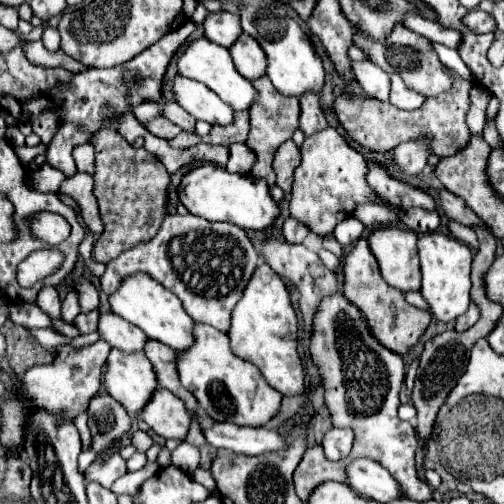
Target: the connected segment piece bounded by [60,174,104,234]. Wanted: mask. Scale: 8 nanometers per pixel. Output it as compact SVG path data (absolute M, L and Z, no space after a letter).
M74 174L74 176L66 178L64 184L60 186L60 192L76 198L76 202L82 208L82 216L84 216L86 224L90 226L90 230L94 234L102 234L104 226L100 220L98 202L92 194L92 174Z

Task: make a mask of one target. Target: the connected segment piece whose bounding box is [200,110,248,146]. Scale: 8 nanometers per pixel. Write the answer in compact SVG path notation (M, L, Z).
M234 112L234 120L228 126L220 126L214 124L210 134L200 138L202 142L208 144L222 144L222 146L230 146L234 142L244 142L244 134L248 134L248 112Z

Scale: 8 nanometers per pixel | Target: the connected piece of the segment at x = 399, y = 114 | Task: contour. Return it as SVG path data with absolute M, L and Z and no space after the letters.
M448 68L448 74L450 78L454 78L452 82L452 88L448 92L442 92L434 98L426 98L424 104L412 112L406 112L406 110L398 110L394 108L390 102L380 102L376 98L366 98L366 96L356 96L356 94L340 94L334 98L334 112L342 124L342 128L348 132L348 136L352 140L356 140L362 148L366 150L372 150L372 152L388 152L388 150L394 150L398 144L402 142L410 142L410 140L420 140L420 138L426 138L430 140L430 150L438 150L438 156L446 156L446 154L454 154L458 152L466 142L468 142L468 136L470 136L470 130L464 122L466 118L466 112L468 112L468 92L472 88L472 82L464 80L458 72L450 70Z

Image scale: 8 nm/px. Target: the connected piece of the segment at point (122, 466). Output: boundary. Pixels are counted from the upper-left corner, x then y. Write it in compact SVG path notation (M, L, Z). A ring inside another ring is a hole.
M116 454L116 456L110 456L106 462L100 462L100 460L92 462L86 474L92 482L98 482L104 488L110 488L120 476L128 474L128 468L126 468L126 460L120 454Z

